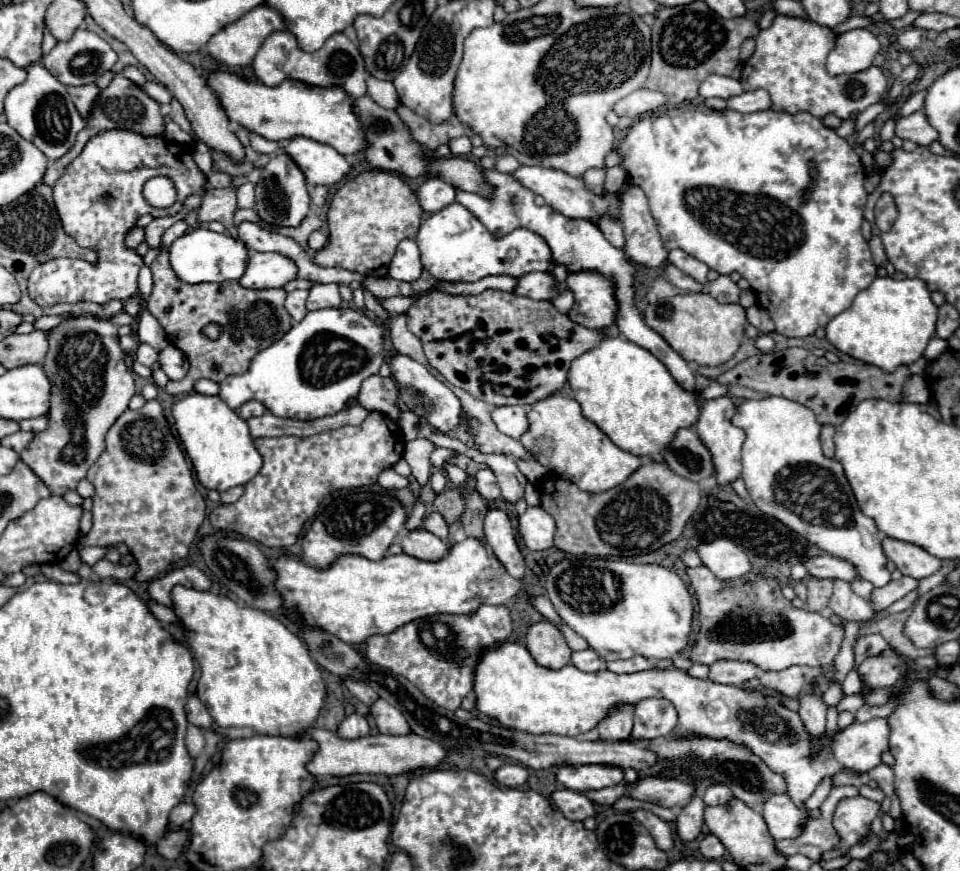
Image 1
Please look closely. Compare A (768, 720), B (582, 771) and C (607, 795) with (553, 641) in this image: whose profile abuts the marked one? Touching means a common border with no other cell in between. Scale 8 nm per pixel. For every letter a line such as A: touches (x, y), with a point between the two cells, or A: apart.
A: touches (541, 664)
B: apart
C: apart

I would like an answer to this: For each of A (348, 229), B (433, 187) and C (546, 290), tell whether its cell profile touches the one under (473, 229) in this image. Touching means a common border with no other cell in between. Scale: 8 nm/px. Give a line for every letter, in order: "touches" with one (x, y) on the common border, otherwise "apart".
A: touches (419, 228)
B: touches (440, 209)
C: touches (531, 272)

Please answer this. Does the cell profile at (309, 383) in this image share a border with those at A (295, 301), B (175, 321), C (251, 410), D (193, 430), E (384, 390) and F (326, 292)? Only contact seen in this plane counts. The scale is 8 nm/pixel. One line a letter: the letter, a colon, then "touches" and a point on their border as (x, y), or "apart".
A: touches (302, 318)
B: touches (256, 353)
C: touches (254, 400)
D: touches (226, 404)
E: touches (361, 382)
F: touches (325, 308)

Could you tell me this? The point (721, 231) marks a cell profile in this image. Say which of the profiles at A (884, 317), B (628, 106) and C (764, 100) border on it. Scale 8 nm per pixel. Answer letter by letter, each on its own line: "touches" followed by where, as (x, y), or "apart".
A: touches (851, 302)
B: touches (647, 114)
C: touches (747, 112)

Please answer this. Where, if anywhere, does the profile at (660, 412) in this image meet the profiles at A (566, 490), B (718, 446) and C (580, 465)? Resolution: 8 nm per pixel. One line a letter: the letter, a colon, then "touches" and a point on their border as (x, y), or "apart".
A: touches (653, 460)
B: touches (698, 414)
C: touches (602, 430)

